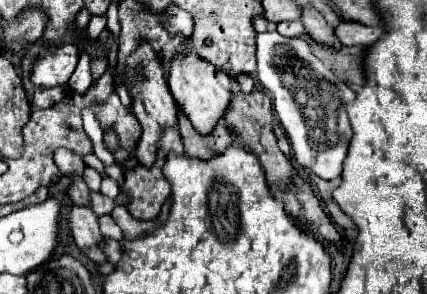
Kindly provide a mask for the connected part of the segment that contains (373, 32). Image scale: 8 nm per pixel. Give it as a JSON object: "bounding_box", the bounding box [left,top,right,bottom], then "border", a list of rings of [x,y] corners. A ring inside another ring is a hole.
{"bounding_box":[335,21,383,45],"border":[[[343,21],[335,35],[343,45],[373,45],[383,33],[383,27],[367,27],[355,21]]]}

